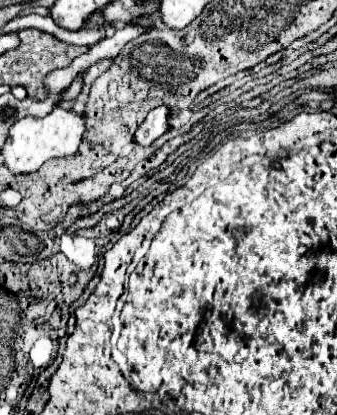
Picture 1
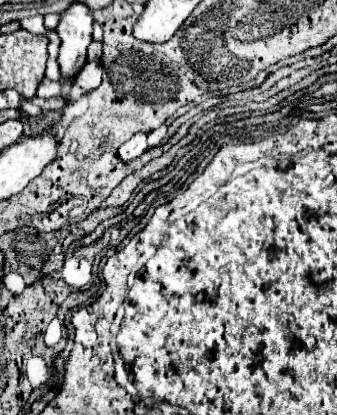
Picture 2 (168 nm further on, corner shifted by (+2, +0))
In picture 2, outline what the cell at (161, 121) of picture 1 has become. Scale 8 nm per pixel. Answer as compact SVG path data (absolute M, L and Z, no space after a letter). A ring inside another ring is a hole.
M146 132L134 134L128 142L124 142L124 144L118 148L118 156L120 156L124 162L128 162L128 160L132 160L132 158L138 158L142 152L148 150L146 136L148 136Z

